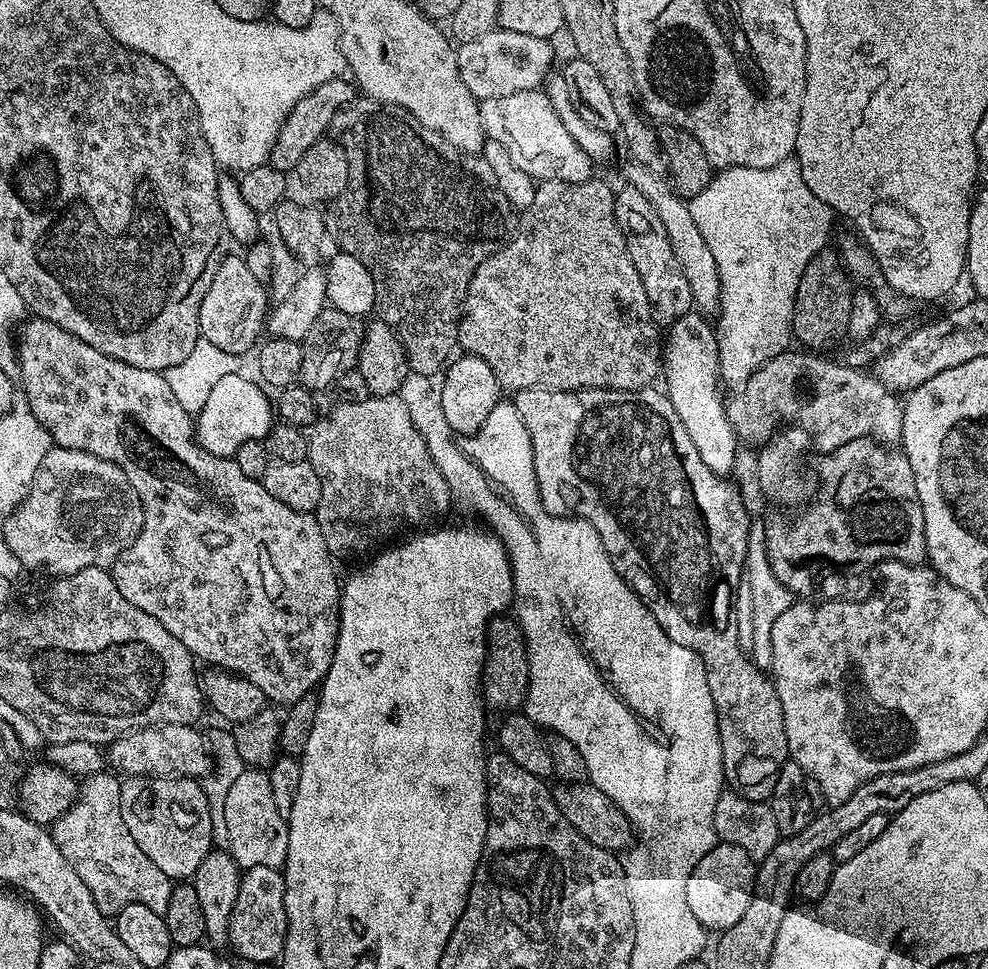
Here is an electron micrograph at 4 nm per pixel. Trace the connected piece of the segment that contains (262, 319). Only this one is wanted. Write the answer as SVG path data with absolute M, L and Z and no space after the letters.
M225 255L224 261L218 266L218 274L214 274L214 282L210 282L210 290L206 290L206 298L202 298L202 306L198 310L201 337L226 350L226 354L243 357L243 352L251 353L257 347L265 331L269 311L270 296L266 291L265 281L254 278L254 273L246 266L243 255Z

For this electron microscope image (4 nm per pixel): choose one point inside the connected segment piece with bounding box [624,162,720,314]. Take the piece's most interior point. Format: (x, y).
(694, 259)

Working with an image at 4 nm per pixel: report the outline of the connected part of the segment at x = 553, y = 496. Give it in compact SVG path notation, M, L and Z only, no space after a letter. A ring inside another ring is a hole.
M655 387L639 388L637 392L615 392L605 388L579 388L576 392L554 392L550 388L527 388L515 393L514 403L526 430L530 434L530 446L534 450L534 474L536 485L540 491L542 506L552 516L575 516L594 526L598 530L598 538L602 538L602 546L606 546L606 554L610 562L614 562L614 570L632 587L645 606L658 618L658 626L666 630L666 634L678 646L686 646L698 654L704 663L706 678L710 686L710 698L714 698L714 710L718 714L718 734L722 742L722 762L727 787L751 800L767 801L774 790L776 775L785 760L789 759L786 730L782 718L782 702L778 702L776 686L763 671L760 671L745 645L740 643L740 626L734 619L736 591L740 589L742 577L745 575L744 559L747 557L747 538L750 521L749 505L744 504L740 489L731 479L714 473L706 462L698 455L698 446L690 442L690 434L686 434L686 426L682 426L682 418L674 414L674 406L668 401L663 391L655 392ZM596 448L596 461L592 464L591 452Z

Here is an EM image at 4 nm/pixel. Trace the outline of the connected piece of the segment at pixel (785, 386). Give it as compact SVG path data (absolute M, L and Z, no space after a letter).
M789 350L770 358L763 366L752 373L751 378L743 381L741 392L727 397L726 407L732 429L736 431L737 441L748 446L763 446L776 435L785 422L799 426L809 441L827 454L846 446L846 442L871 438L878 444L896 446L900 444L904 410L897 393L888 389L871 371L852 368L839 359L827 360L827 355L812 350Z

